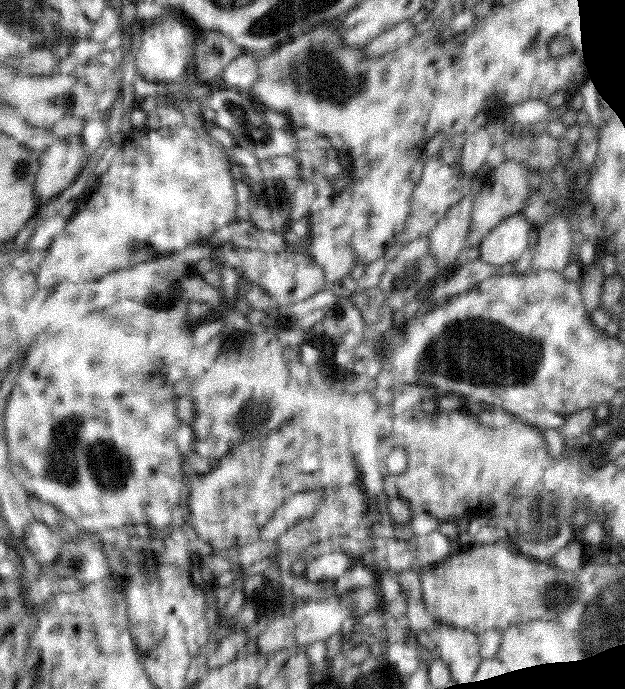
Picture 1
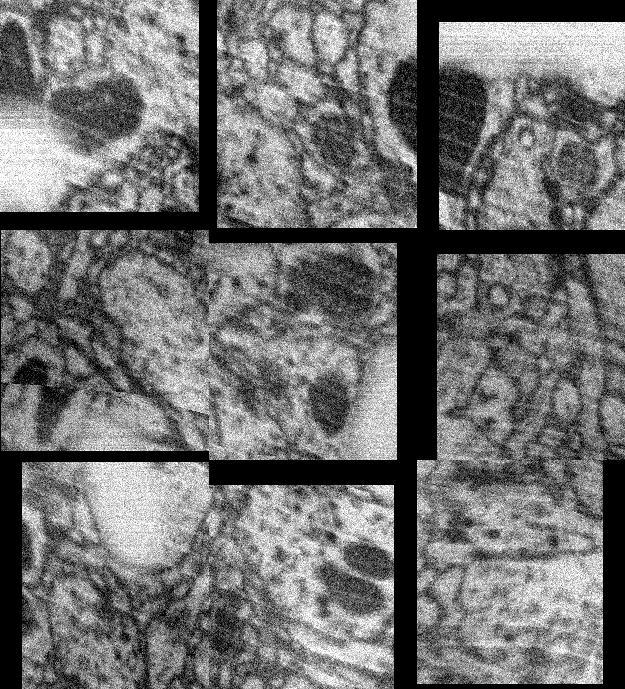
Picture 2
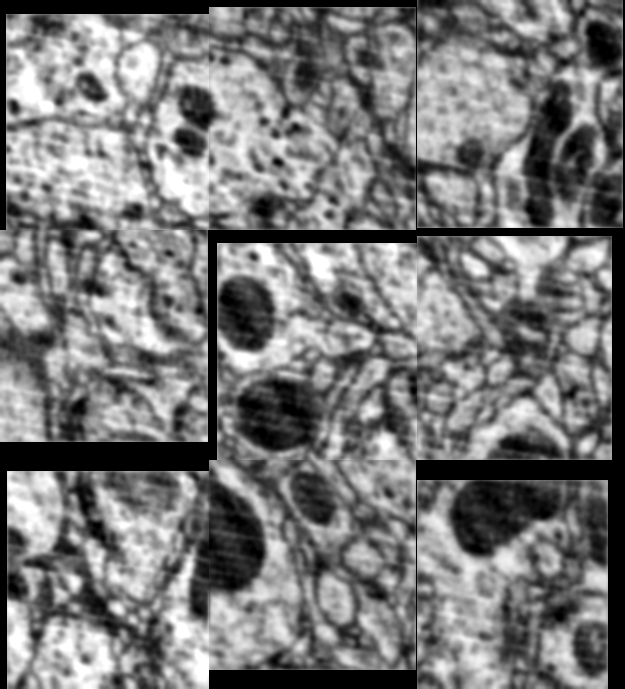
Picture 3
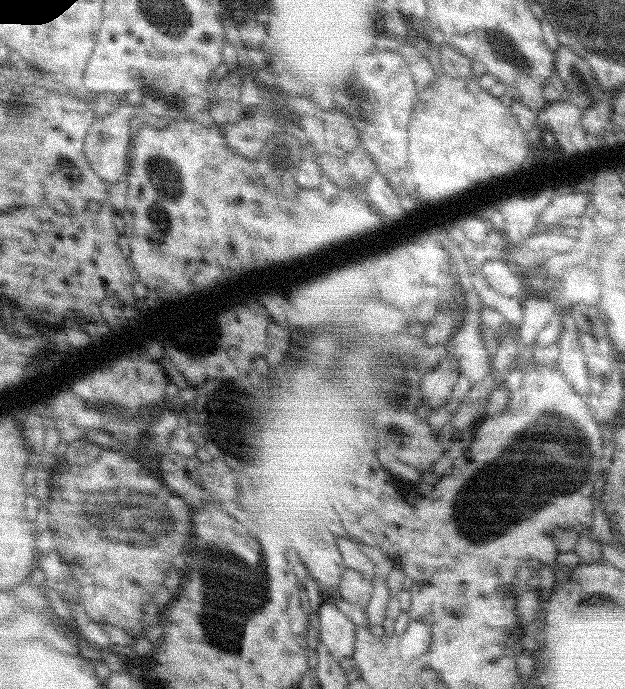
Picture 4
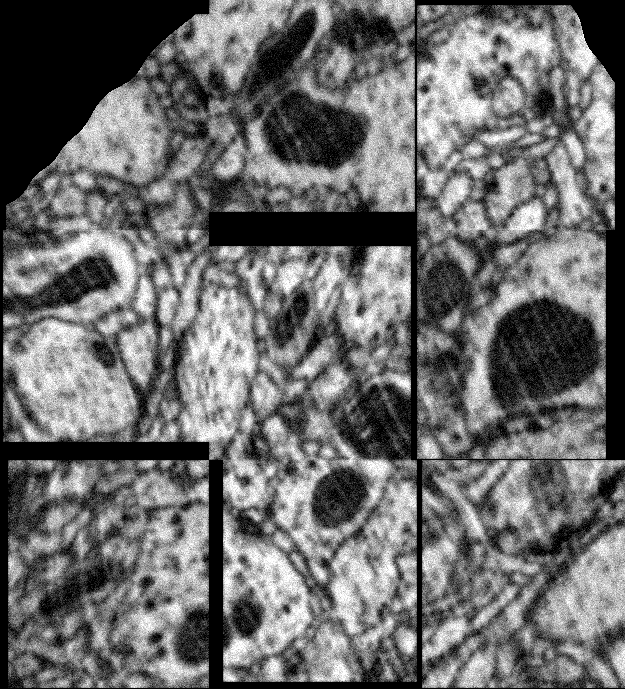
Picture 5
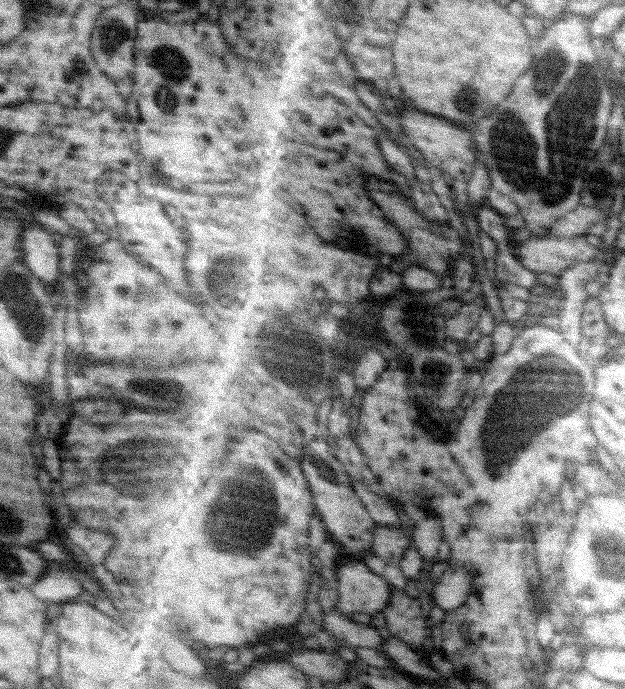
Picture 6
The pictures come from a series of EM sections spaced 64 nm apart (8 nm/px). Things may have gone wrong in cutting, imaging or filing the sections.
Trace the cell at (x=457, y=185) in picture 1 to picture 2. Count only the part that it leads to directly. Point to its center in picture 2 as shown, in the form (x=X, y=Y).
(x=277, y=106)

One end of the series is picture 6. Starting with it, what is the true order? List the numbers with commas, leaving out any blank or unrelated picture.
6, 4, 3, 5, 2, 1

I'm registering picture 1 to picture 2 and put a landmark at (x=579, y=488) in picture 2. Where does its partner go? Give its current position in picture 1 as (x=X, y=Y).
(x=223, y=672)

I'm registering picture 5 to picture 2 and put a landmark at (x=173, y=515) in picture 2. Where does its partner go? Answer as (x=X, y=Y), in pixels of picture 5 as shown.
(x=88, y=404)

